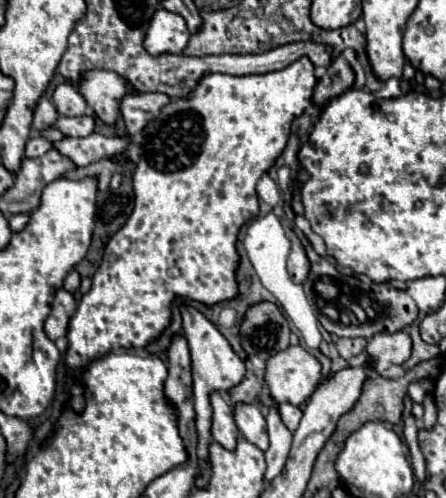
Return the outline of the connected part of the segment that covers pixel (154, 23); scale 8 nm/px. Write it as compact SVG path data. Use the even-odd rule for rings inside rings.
M156 8L150 26L144 34L144 48L158 56L162 52L180 54L190 38L190 30L186 28L186 22L182 16L168 12L164 8Z

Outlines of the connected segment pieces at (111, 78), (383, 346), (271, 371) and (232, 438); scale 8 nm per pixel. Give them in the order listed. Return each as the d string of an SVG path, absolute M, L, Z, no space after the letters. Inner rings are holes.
M86 70L76 86L86 104L106 124L114 124L118 118L118 96L122 92L136 92L116 72L106 70Z
M398 330L398 332L380 332L376 334L370 342L368 342L368 358L374 362L374 370L378 374L382 374L386 368L390 366L398 366L398 364L404 364L412 354L412 338L406 330Z
M290 346L266 362L266 388L276 404L304 404L320 382L320 362L302 346Z
M220 392L210 394L210 406L212 406L212 438L220 442L224 448L234 450L238 428L234 424L234 408L222 398Z

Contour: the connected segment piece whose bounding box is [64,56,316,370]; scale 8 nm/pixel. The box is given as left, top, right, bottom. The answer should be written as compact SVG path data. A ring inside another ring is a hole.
M308 56L298 58L296 62L292 62L290 66L286 66L284 70L266 72L266 74L258 74L258 76L210 74L210 76L204 76L188 96L176 98L176 100L168 102L160 110L160 114L152 122L148 122L148 126L142 130L142 140L140 140L142 156L140 156L140 162L138 162L136 172L134 172L134 178L132 178L134 196L136 196L134 210L132 210L130 218L126 220L126 224L106 244L102 264L98 266L96 274L92 276L92 288L90 288L88 294L82 296L82 300L78 304L78 310L76 310L76 314L70 320L70 328L68 328L68 350L64 354L64 362L66 362L66 366L70 370L84 368L92 358L104 356L110 348L120 348L120 346L122 348L144 348L148 342L152 342L170 324L170 302L174 298L196 300L196 302L204 302L204 304L216 304L216 302L232 300L238 294L238 286L236 286L236 280L234 280L234 268L238 264L238 254L236 254L236 236L238 236L238 230L240 230L242 224L246 224L248 220L252 220L258 214L256 182L258 182L258 178L264 172L270 170L270 166L274 164L274 160L282 154L294 118L298 118L312 104L314 86L316 86L314 64L310 62Z

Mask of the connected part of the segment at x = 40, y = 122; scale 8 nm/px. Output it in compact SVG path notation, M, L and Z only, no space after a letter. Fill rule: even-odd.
M42 96L34 108L34 120L32 120L32 130L44 130L44 128L50 128L54 126L54 120L56 120L58 112L54 108L54 104Z

